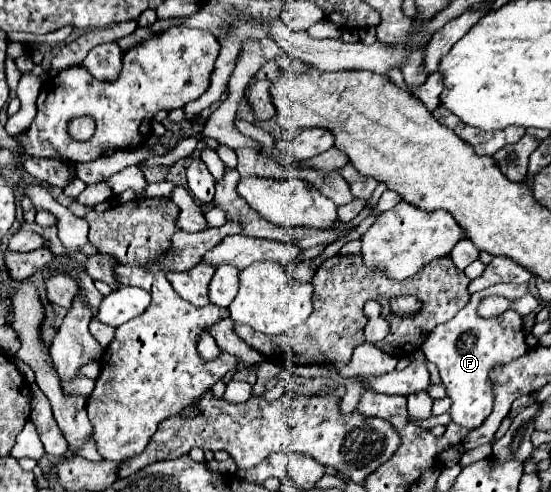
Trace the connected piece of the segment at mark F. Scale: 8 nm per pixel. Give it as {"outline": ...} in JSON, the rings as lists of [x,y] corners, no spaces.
{"outline":[[[527,283],[497,284],[473,293],[469,303],[453,319],[449,319],[443,325],[437,325],[431,337],[423,343],[421,351],[429,361],[433,361],[439,367],[441,381],[445,383],[447,395],[453,401],[451,417],[457,425],[467,429],[477,429],[491,415],[491,409],[493,409],[493,383],[489,379],[491,369],[495,369],[495,365],[503,365],[505,361],[515,361],[523,353],[527,353],[523,317],[517,311],[509,309],[497,317],[483,319],[477,313],[481,299],[496,295],[515,300],[527,293],[529,293]]]}

